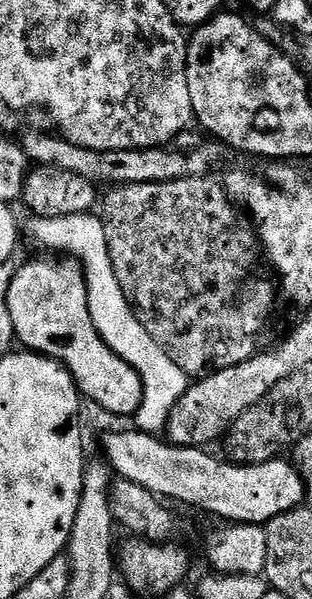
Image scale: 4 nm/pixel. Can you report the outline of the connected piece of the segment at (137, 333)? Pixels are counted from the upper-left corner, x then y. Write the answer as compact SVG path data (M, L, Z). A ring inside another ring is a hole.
M90 212L88 214L72 214L69 217L44 218L39 215L28 215L25 218L20 223L20 231L25 240L27 238L44 247L53 245L54 248L60 250L57 252L70 254L82 264L89 316L92 317L93 327L97 329L97 333L109 347L114 359L122 363L122 366L126 367L127 371L131 371L131 374L138 380L140 402L135 403L137 408L134 414L135 428L144 434L159 432L162 427L161 423L169 418L172 408L175 407L182 395L184 379L174 369L158 371L155 361L163 362L165 355L148 331L140 325L134 310L131 309L130 302L124 297L120 283L116 280L111 255L108 253L107 233L102 217Z

